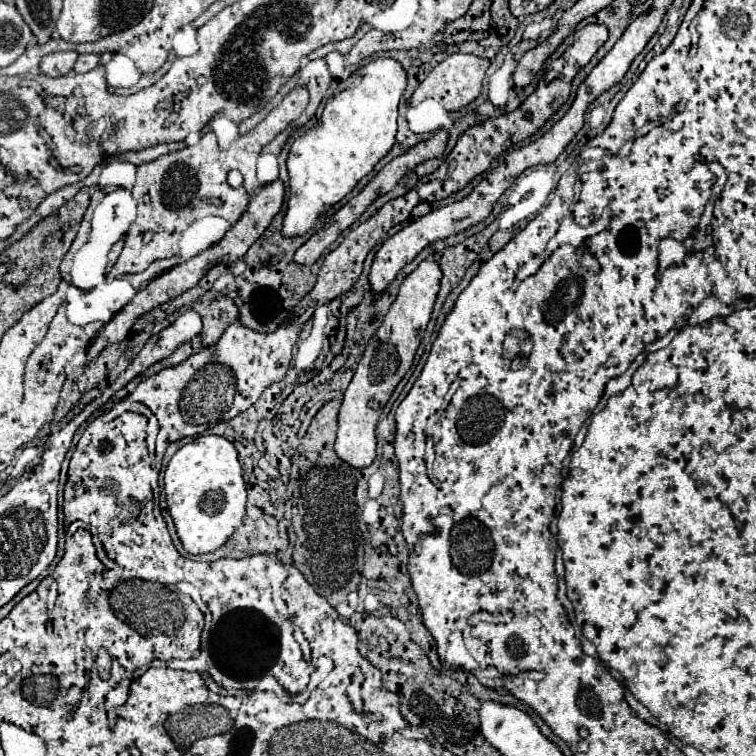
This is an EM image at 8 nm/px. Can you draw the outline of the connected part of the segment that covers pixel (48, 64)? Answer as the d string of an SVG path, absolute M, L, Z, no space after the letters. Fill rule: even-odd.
M52 52L52 54L42 58L38 68L40 68L42 74L46 74L50 78L64 76L64 74L68 74L72 70L76 58L78 58L76 52Z

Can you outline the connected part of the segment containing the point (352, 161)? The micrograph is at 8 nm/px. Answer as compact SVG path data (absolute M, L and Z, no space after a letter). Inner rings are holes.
M376 58L356 70L348 80L338 84L334 96L326 102L320 122L308 130L304 136L296 138L290 148L288 156L288 174L290 174L290 200L288 210L284 216L282 234L284 236L302 236L306 234L312 224L326 212L326 208L340 202L372 168L382 160L394 140L396 140L396 116L398 116L398 102L406 90L406 70L392 58Z

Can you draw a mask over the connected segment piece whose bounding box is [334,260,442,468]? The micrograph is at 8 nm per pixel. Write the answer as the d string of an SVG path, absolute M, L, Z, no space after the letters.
M424 260L412 274L408 274L400 286L396 300L386 312L382 326L368 342L366 352L356 368L350 386L344 392L344 400L338 414L338 438L336 454L354 468L366 468L376 458L376 424L382 408L392 396L396 384L404 378L414 362L414 354L420 346L420 338L430 320L438 288L440 288L440 266L432 260Z

